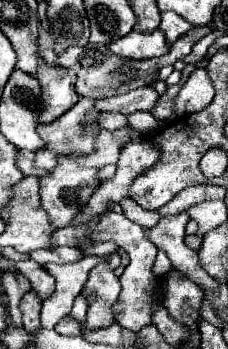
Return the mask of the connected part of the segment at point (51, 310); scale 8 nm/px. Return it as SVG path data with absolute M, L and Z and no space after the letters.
M109 254L107 256L85 256L79 262L63 264L63 266L57 266L57 264L45 266L45 270L55 278L57 286L55 286L53 296L43 300L41 328L55 328L55 324L71 312L73 300L83 290L89 272L105 260L109 260Z

